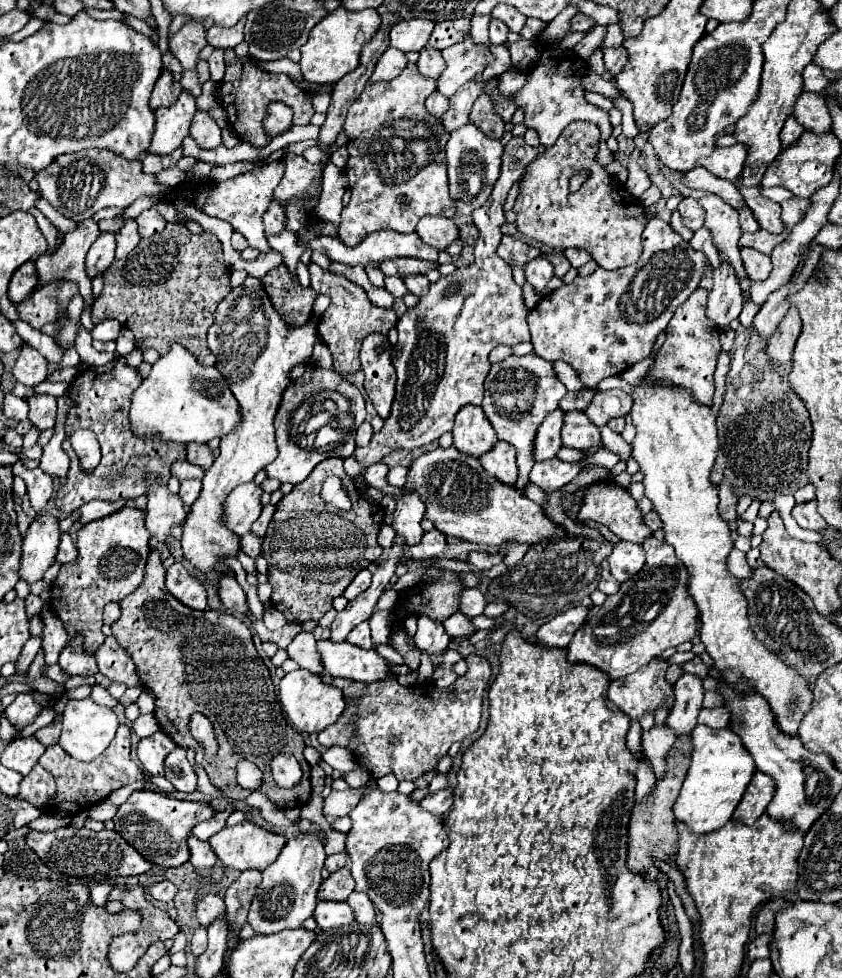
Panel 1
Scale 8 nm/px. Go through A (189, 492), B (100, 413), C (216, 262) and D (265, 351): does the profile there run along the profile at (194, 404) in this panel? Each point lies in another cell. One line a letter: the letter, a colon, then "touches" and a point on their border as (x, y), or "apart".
A: apart
B: touches (149, 437)
C: touches (191, 352)
D: touches (232, 395)

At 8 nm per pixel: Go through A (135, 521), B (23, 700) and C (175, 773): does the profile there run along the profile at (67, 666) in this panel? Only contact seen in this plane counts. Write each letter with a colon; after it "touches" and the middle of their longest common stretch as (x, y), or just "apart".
A: touches (82, 644)
B: apart
C: apart

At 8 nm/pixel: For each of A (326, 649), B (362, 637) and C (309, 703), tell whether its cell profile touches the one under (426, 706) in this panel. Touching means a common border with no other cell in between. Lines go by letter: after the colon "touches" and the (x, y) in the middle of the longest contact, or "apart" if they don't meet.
A: touches (362, 682)
B: apart
C: touches (336, 722)

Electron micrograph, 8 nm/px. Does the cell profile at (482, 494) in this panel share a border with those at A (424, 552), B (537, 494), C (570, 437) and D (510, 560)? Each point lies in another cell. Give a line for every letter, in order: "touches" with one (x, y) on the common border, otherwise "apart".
A: touches (440, 531)
B: touches (532, 501)
C: apart
D: touches (522, 543)

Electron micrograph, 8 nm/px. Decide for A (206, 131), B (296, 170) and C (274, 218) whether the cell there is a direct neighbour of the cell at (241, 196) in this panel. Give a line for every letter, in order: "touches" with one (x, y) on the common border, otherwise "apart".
A: apart
B: touches (281, 179)
C: touches (264, 214)

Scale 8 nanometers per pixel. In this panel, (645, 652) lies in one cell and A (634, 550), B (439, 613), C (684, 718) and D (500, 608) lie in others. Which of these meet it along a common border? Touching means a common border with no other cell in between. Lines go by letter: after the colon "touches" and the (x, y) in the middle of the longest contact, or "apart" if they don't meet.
A: touches (641, 569)
B: apart
C: apart
D: apart

